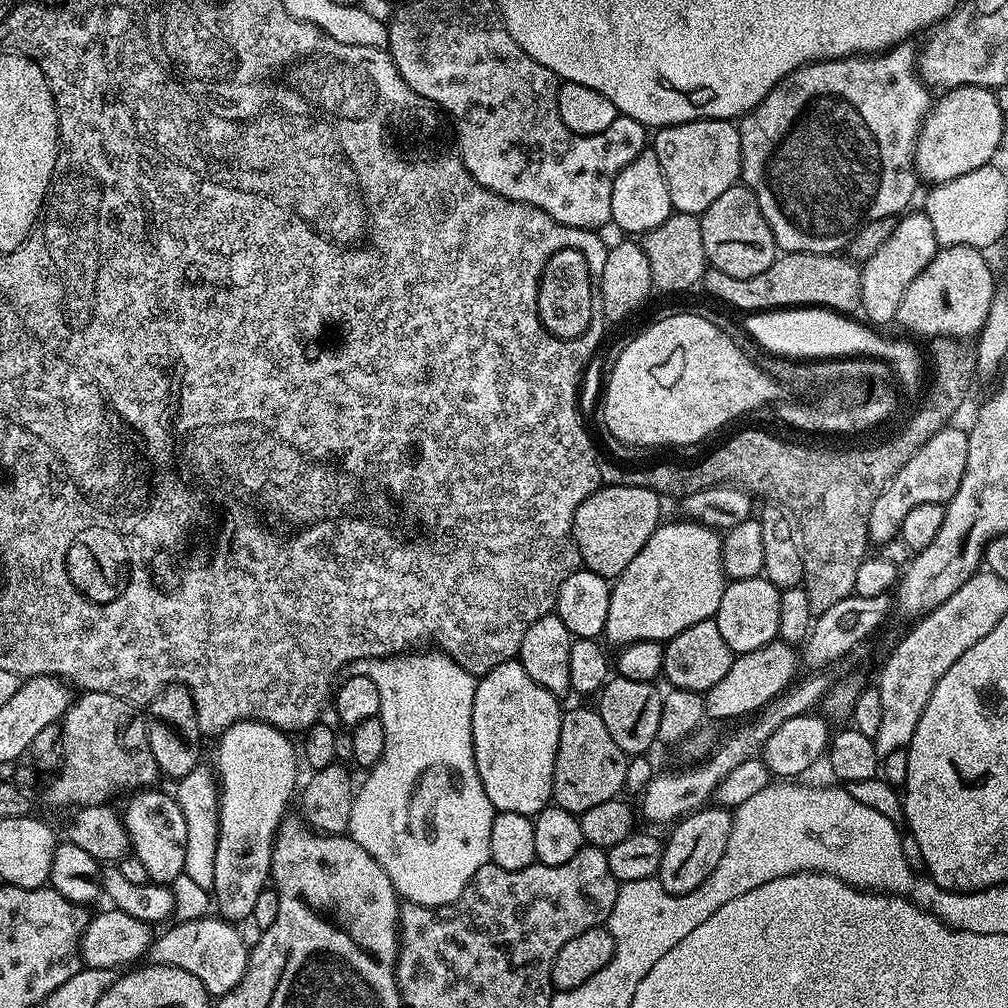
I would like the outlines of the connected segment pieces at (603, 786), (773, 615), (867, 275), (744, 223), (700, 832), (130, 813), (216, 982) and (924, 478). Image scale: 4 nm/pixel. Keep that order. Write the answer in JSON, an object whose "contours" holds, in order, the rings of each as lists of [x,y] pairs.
{"contours":[[[[572,708],[560,718],[558,754],[554,762],[552,800],[555,807],[573,814],[590,810],[601,802],[617,799],[621,795],[626,778],[629,757],[610,738],[606,722],[602,722],[599,711],[592,708]]],[[[763,575],[745,580],[728,580],[724,585],[722,602],[718,602],[715,622],[726,646],[734,654],[758,650],[780,635],[780,594]]],[[[922,210],[916,212],[909,211],[897,221],[897,228],[892,232],[890,238],[882,244],[872,257],[863,261],[861,269],[862,278],[862,298],[860,308],[865,312],[867,323],[872,326],[882,326],[880,324],[892,324],[898,314],[898,305],[902,303],[902,294],[910,287],[910,282],[918,278],[927,268],[932,267],[932,260],[938,255],[938,245],[934,238],[934,226],[930,226],[930,218]]],[[[743,183],[730,186],[706,210],[701,212],[702,246],[709,265],[722,274],[730,274],[734,278],[750,278],[754,274],[762,274],[776,261],[778,249],[776,239],[754,198],[754,194]]],[[[705,806],[690,812],[671,829],[673,832],[668,840],[666,836],[663,841],[664,853],[658,873],[662,886],[671,896],[685,896],[687,892],[693,892],[706,882],[706,878],[710,878],[710,874],[714,874],[714,866],[718,866],[722,854],[726,854],[731,829],[732,812],[719,806]]],[[[136,790],[127,797],[128,805],[122,808],[124,829],[128,831],[128,843],[131,851],[146,866],[146,874],[153,884],[170,886],[174,878],[184,875],[183,863],[186,855],[186,821],[182,818],[178,802],[172,794],[157,790]]],[[[209,914],[200,920],[182,920],[173,925],[173,928],[165,927],[165,932],[153,939],[147,954],[151,963],[174,966],[178,970],[186,970],[186,974],[194,974],[213,998],[225,996],[238,986],[238,982],[242,982],[248,969],[250,944],[244,941],[235,923]]],[[[949,426],[943,428],[926,446],[894,474],[894,478],[878,494],[878,502],[874,502],[870,509],[870,522],[868,523],[868,539],[872,542],[895,540],[899,537],[900,527],[906,519],[906,514],[914,510],[914,506],[922,506],[926,502],[947,505],[950,498],[958,490],[962,478],[966,474],[966,454],[968,453],[968,432],[965,429]]]]}

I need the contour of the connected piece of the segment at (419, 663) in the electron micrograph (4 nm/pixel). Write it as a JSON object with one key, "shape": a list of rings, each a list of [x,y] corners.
{"shape":[[[416,650],[411,654],[363,660],[350,674],[370,678],[378,686],[379,717],[382,730],[386,730],[386,747],[376,765],[367,769],[368,777],[361,784],[359,781],[355,789],[347,835],[386,870],[401,901],[427,908],[453,904],[476,871],[489,863],[490,826],[497,813],[482,790],[474,762],[472,703],[477,677],[439,650]]]}

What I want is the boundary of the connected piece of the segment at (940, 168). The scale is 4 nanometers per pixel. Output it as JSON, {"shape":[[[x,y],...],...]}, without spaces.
{"shape":[[[962,86],[950,88],[944,96],[933,103],[920,133],[916,139],[916,174],[921,181],[929,180],[935,186],[942,182],[950,182],[950,178],[962,178],[962,174],[970,174],[970,170],[978,170],[978,166],[986,166],[997,159],[996,151],[1004,140],[1005,109],[998,106],[998,98],[991,88],[982,86]]]}

